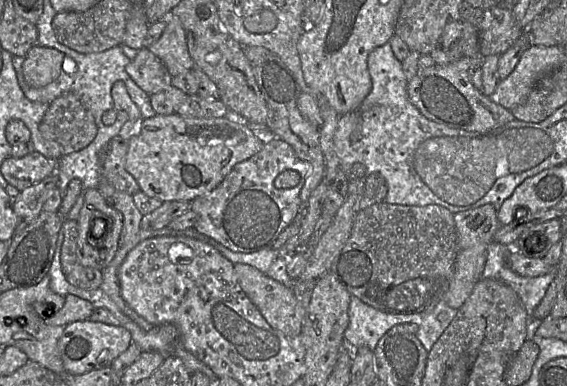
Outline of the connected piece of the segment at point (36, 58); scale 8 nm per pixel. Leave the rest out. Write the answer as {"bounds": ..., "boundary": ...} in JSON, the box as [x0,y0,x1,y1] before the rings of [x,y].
{"bounds":[23,44,66,88],"boundary":[[[35,44],[24,57],[23,77],[34,88],[44,87],[56,80],[66,55],[55,48]]]}

